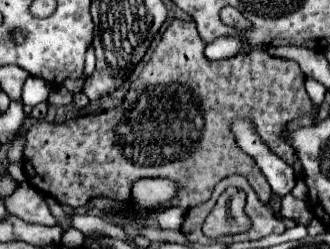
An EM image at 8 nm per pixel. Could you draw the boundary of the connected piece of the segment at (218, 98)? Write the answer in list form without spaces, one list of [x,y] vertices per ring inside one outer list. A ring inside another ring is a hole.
[[[174,20],[162,34],[162,40],[154,50],[152,60],[144,66],[144,72],[140,74],[138,82],[132,84],[122,106],[100,114],[88,114],[76,120],[66,120],[60,124],[46,120],[34,122],[26,132],[24,146],[24,172],[28,184],[56,198],[62,206],[78,208],[94,196],[106,196],[124,202],[130,198],[130,188],[134,180],[146,176],[162,176],[176,180],[180,186],[178,196],[170,204],[188,210],[206,202],[212,196],[214,186],[222,178],[242,174],[252,184],[260,202],[268,204],[272,198],[270,184],[266,182],[266,176],[260,172],[252,156],[244,154],[238,148],[236,136],[232,132],[232,122],[234,118],[248,118],[260,134],[262,142],[270,148],[270,152],[274,152],[286,164],[292,166],[296,162],[296,152],[294,148],[284,144],[280,132],[290,120],[314,112],[314,104],[304,88],[306,76],[296,62],[274,58],[266,50],[252,50],[246,56],[238,54],[230,60],[212,62],[204,56],[204,46],[206,44],[196,32],[196,24],[190,24],[186,20]]]

